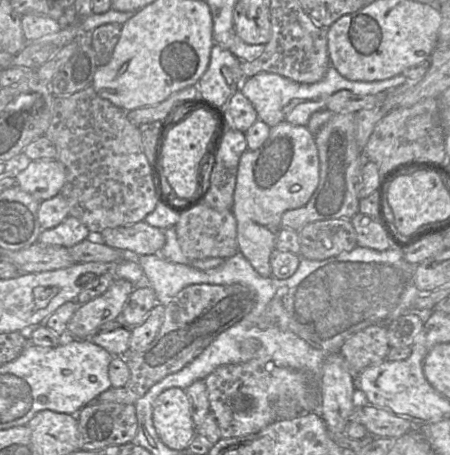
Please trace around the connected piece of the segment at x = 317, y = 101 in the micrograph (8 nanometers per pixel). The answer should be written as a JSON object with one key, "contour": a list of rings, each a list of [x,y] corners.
{"contour":[[[330,64],[323,79],[314,84],[301,84],[275,73],[261,72],[245,79],[240,85],[240,91],[252,103],[257,111],[258,118],[270,128],[281,122],[307,126],[311,115],[316,111],[326,109],[328,98],[340,90],[348,90],[360,96],[376,95],[395,88],[406,81],[406,78],[402,74],[382,81],[350,81],[344,78]]]}

